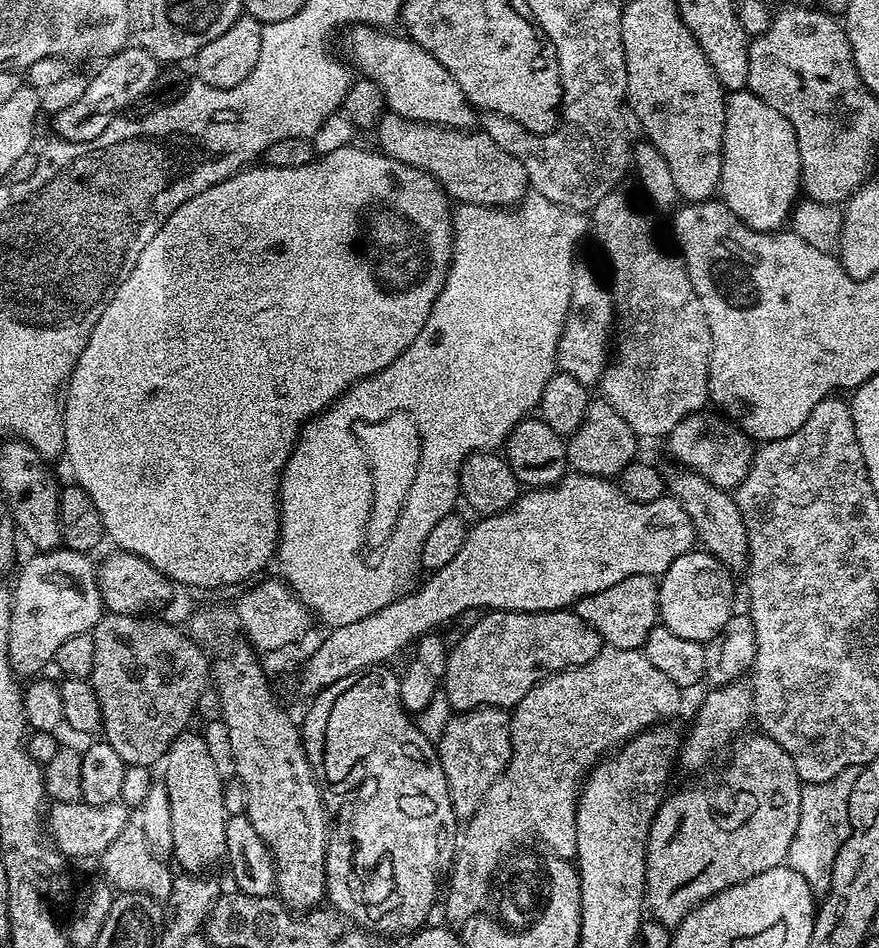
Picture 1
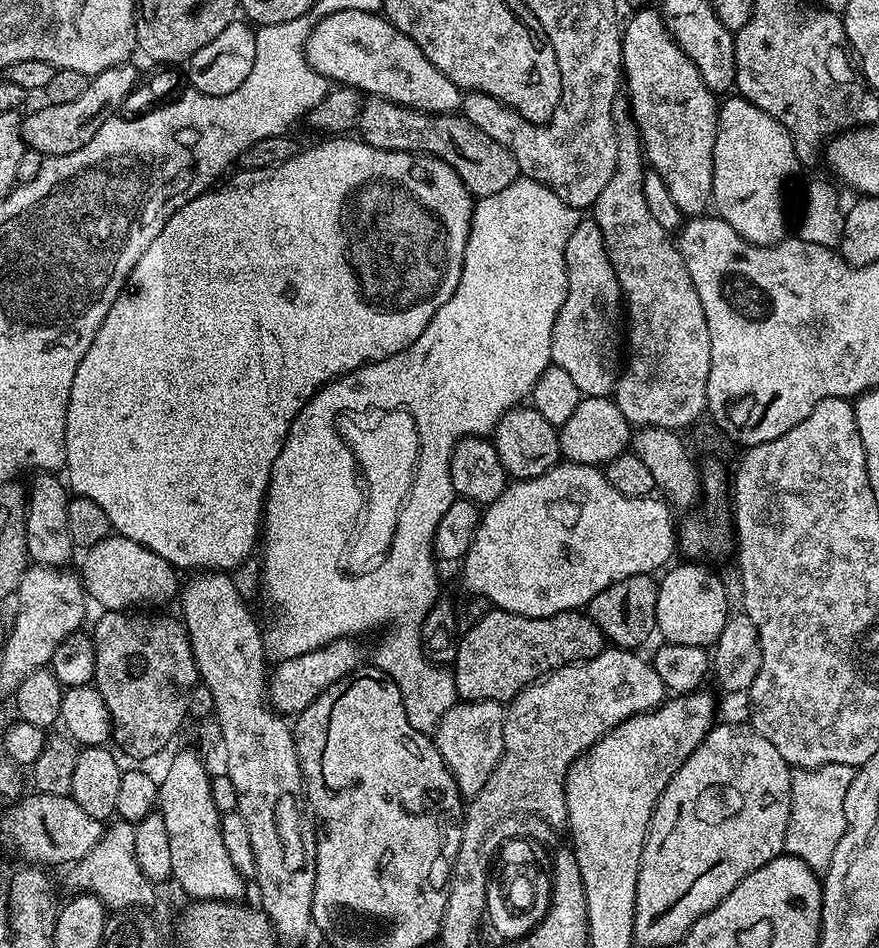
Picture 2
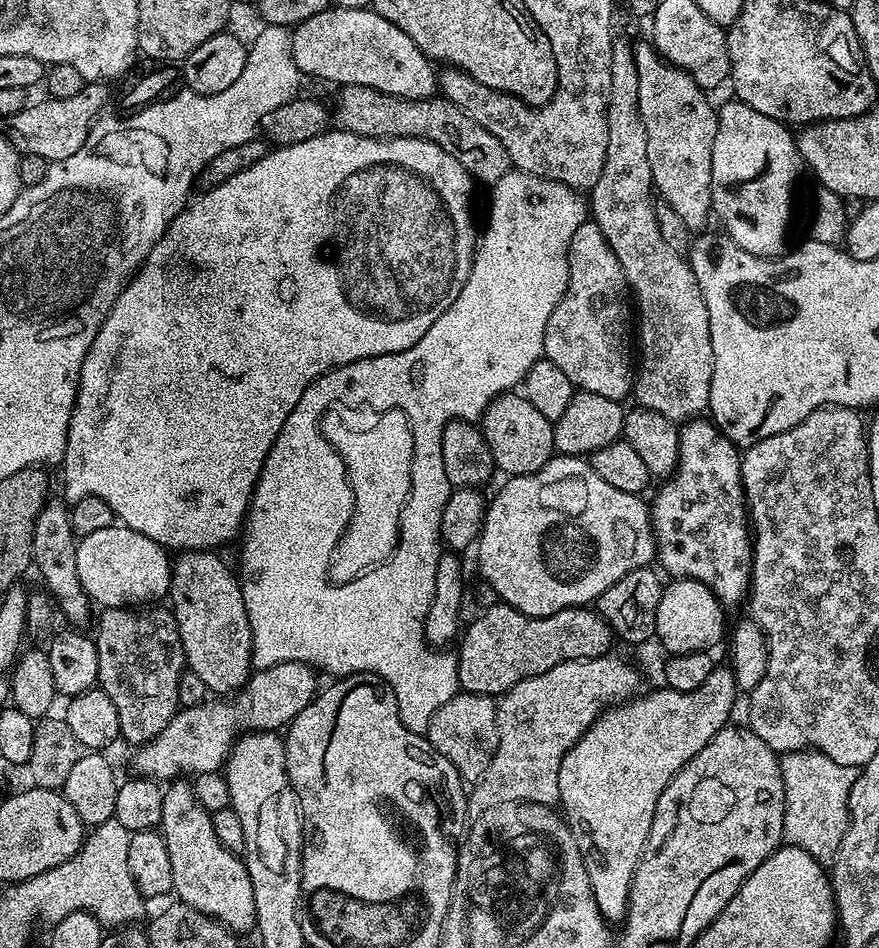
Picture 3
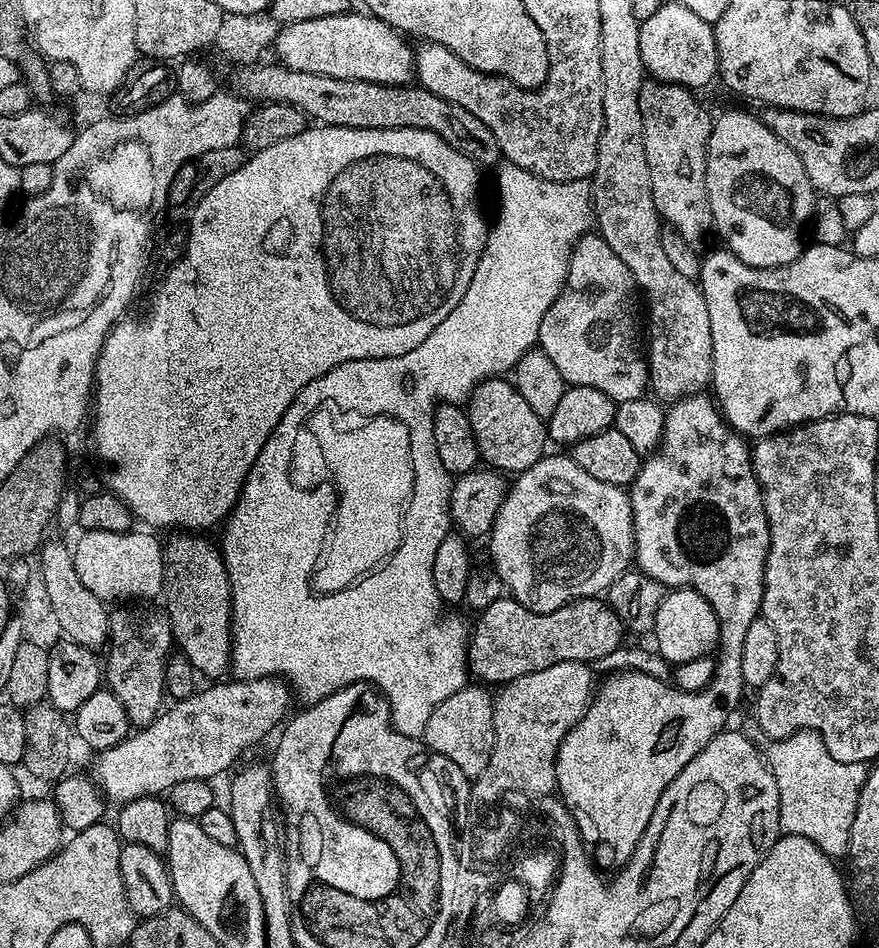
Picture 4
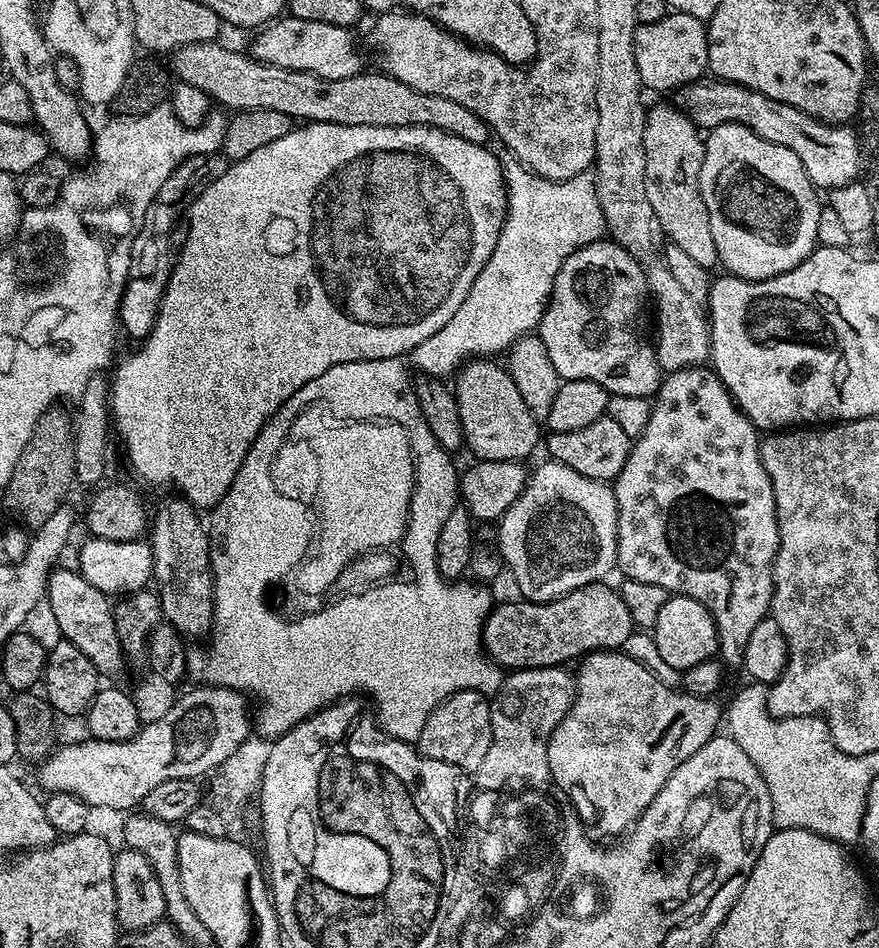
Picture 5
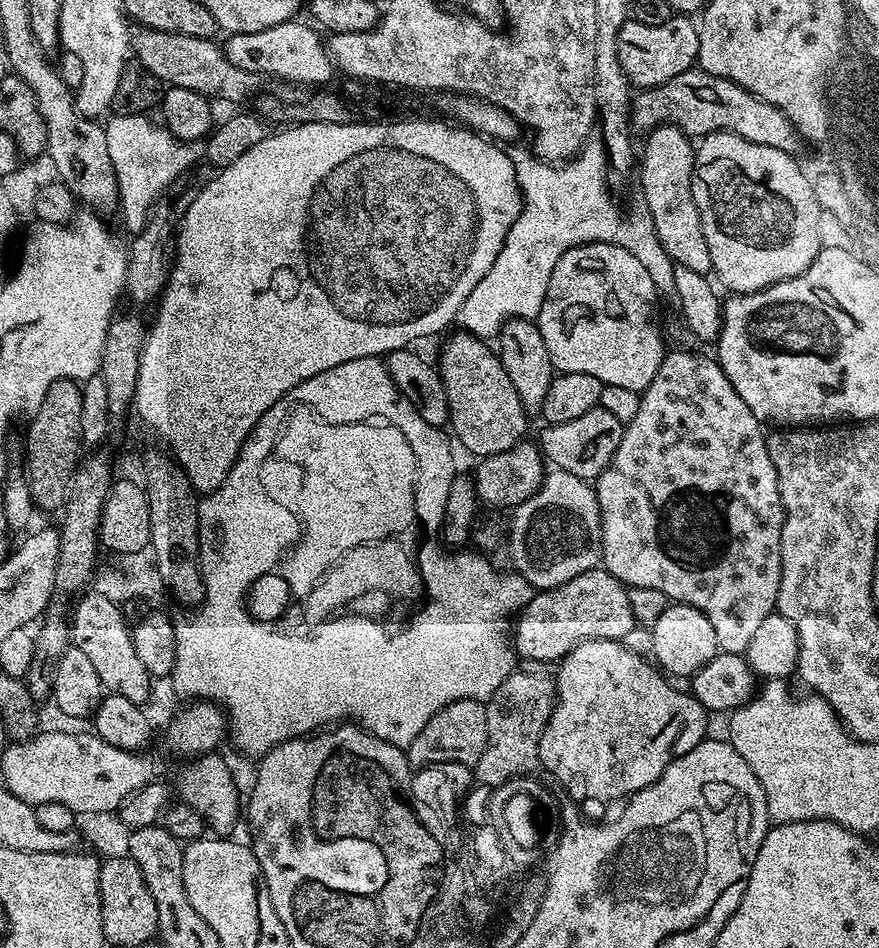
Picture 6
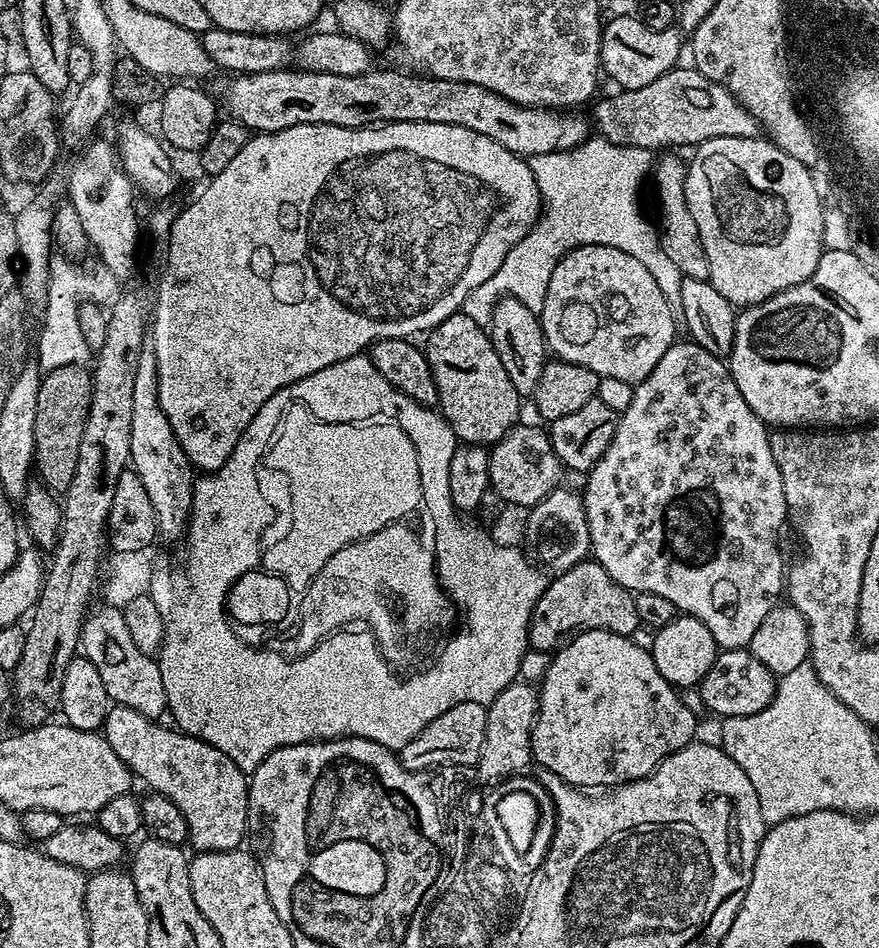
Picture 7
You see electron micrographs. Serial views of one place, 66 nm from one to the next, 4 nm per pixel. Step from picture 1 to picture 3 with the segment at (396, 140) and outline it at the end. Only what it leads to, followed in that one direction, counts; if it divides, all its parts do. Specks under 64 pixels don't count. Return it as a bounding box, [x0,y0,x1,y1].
[334,84,510,186]

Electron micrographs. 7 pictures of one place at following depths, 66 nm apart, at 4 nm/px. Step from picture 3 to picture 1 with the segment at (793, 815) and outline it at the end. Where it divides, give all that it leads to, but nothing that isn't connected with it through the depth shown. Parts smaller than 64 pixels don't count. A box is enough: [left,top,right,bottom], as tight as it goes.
[786,768,860,898]

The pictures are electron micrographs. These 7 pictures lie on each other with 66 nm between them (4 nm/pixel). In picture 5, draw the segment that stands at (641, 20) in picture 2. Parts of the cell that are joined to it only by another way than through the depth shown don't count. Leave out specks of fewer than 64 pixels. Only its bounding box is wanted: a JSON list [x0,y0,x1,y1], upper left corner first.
[644,104,718,270]

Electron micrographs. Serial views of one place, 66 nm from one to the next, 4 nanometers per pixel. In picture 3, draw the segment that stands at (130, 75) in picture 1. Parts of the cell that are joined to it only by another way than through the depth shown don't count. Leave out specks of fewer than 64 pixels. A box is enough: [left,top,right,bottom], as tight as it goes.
[2,82,108,162]

